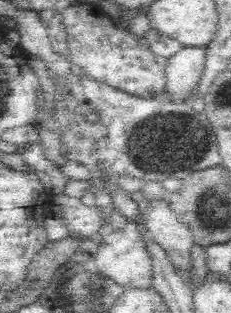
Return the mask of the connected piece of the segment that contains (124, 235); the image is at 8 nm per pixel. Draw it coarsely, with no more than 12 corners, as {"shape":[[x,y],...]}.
{"shape":[[145,183],[136,214],[103,236],[94,269],[128,289],[153,286],[147,214],[170,193]]}

